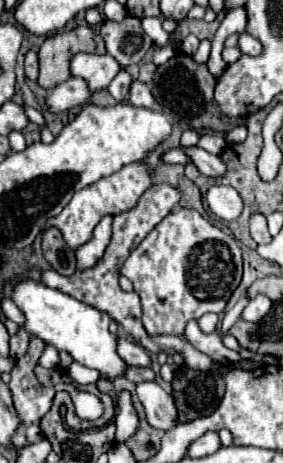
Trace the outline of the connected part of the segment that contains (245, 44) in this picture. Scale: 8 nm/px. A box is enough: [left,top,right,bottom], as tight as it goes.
[238,32,262,56]

